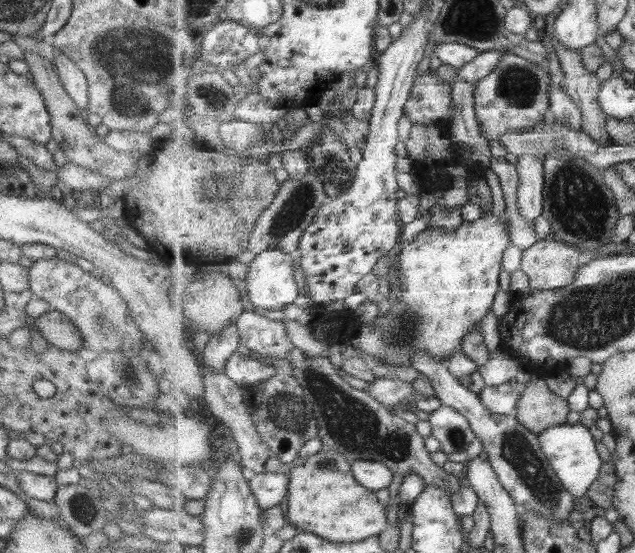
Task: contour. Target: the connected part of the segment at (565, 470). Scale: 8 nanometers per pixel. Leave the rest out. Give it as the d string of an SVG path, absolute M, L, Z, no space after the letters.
M565 424L548 427L538 438L545 455L555 468L559 479L563 482L563 487L575 498L575 509L569 513L568 520L571 525L583 523L583 513L581 513L581 499L588 496L589 490L601 473L604 461L597 451L597 440L591 435L591 431L583 424Z

